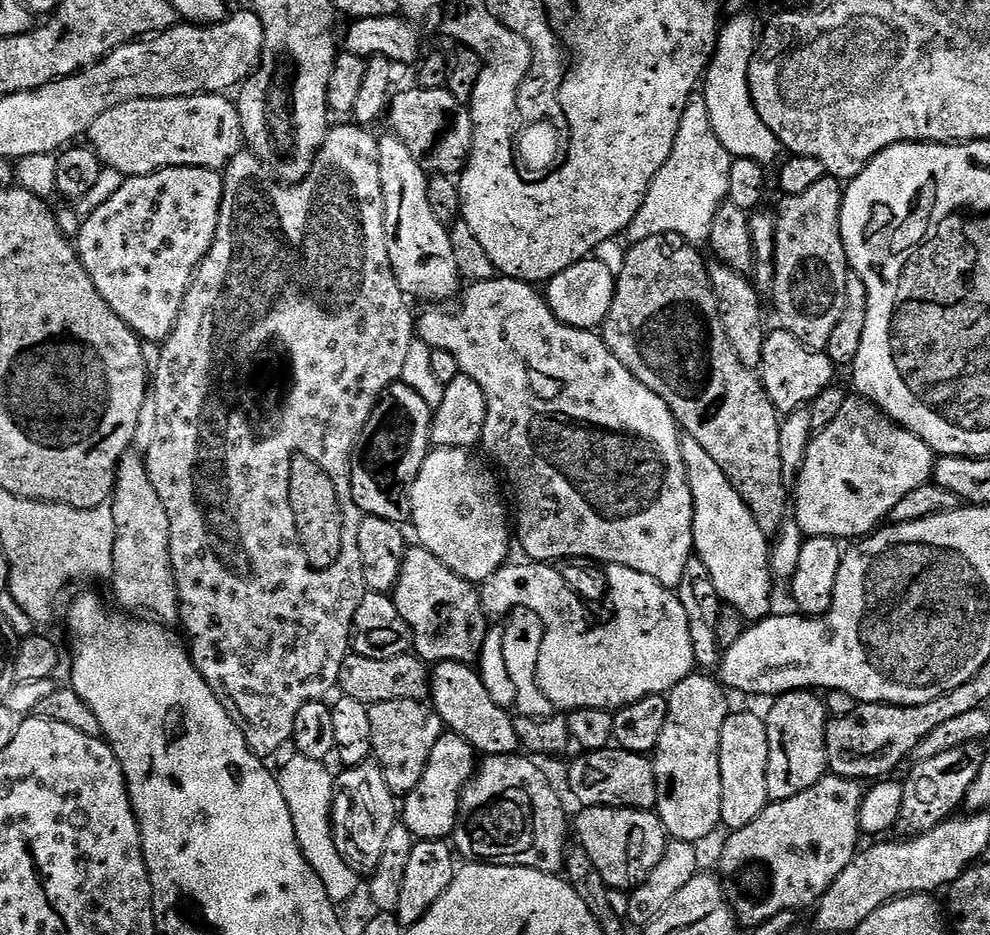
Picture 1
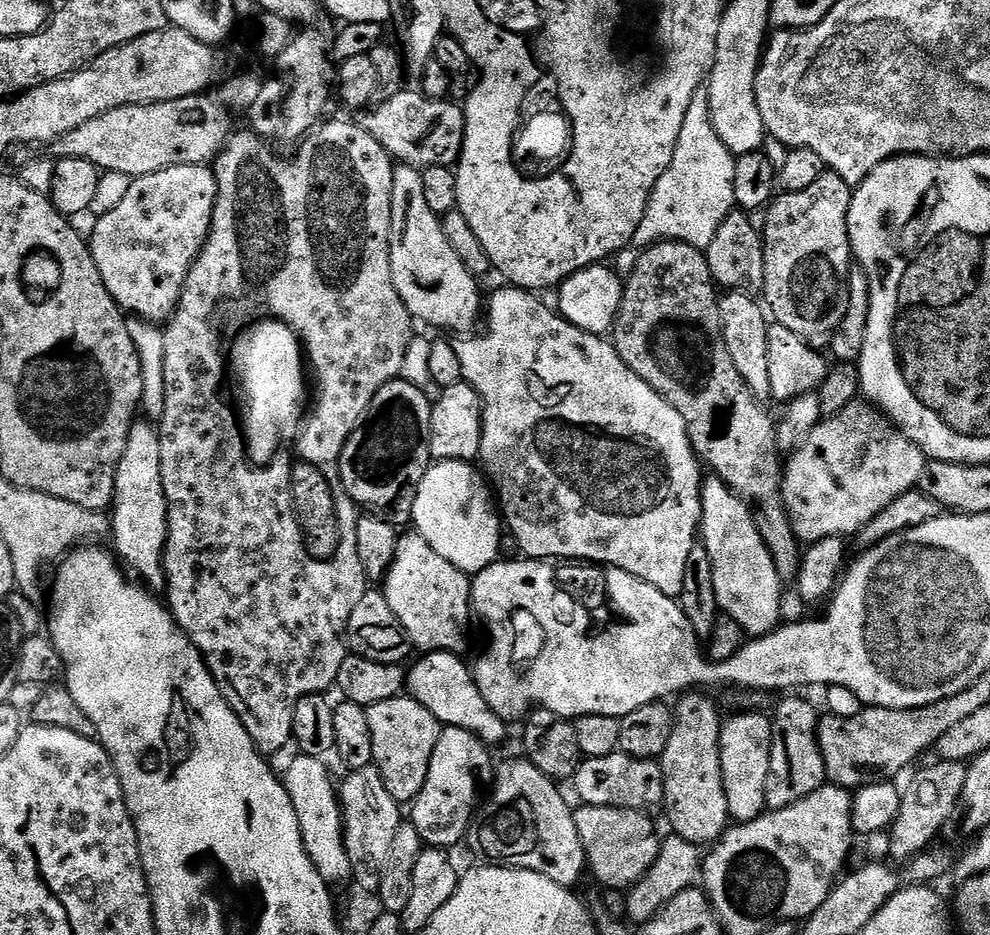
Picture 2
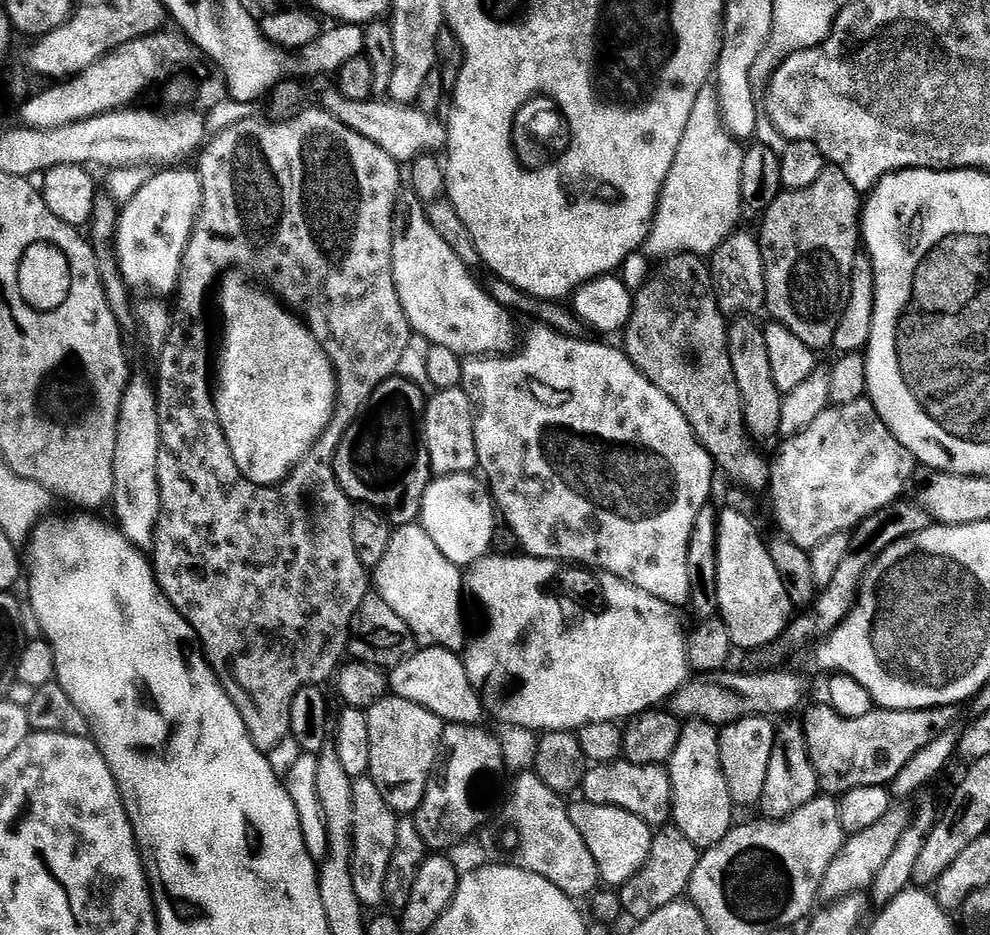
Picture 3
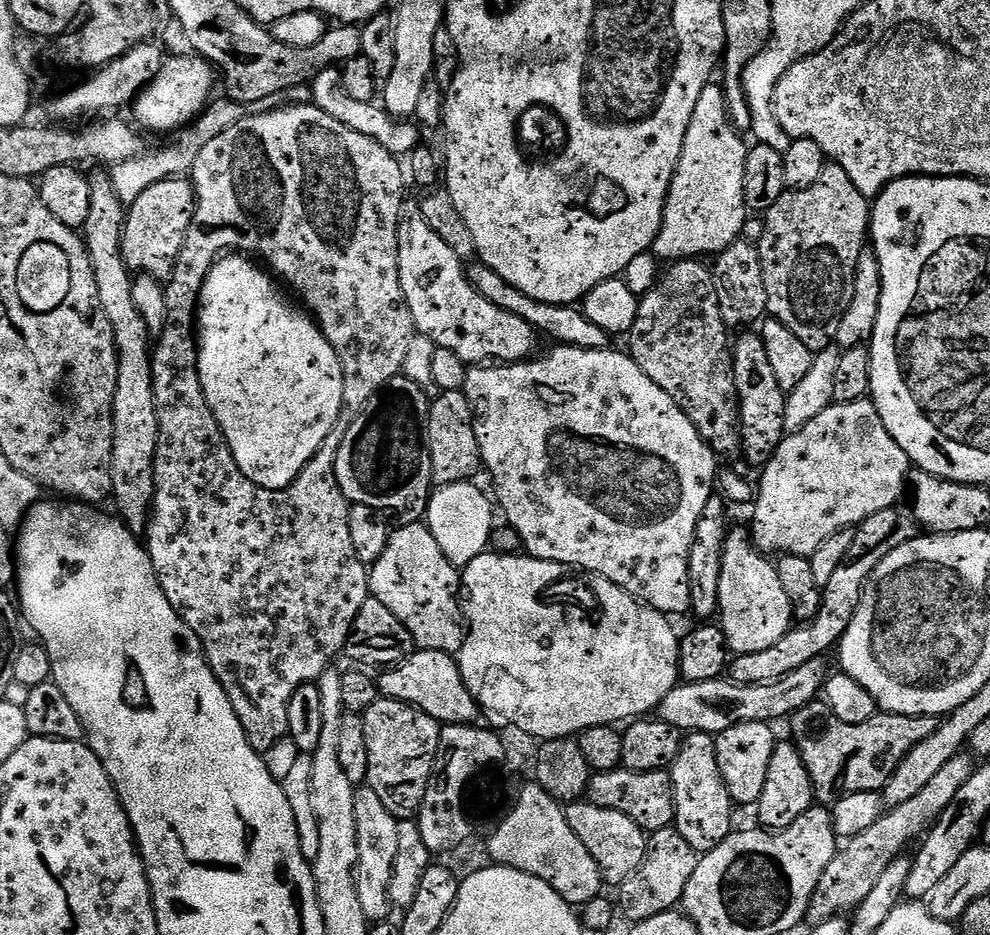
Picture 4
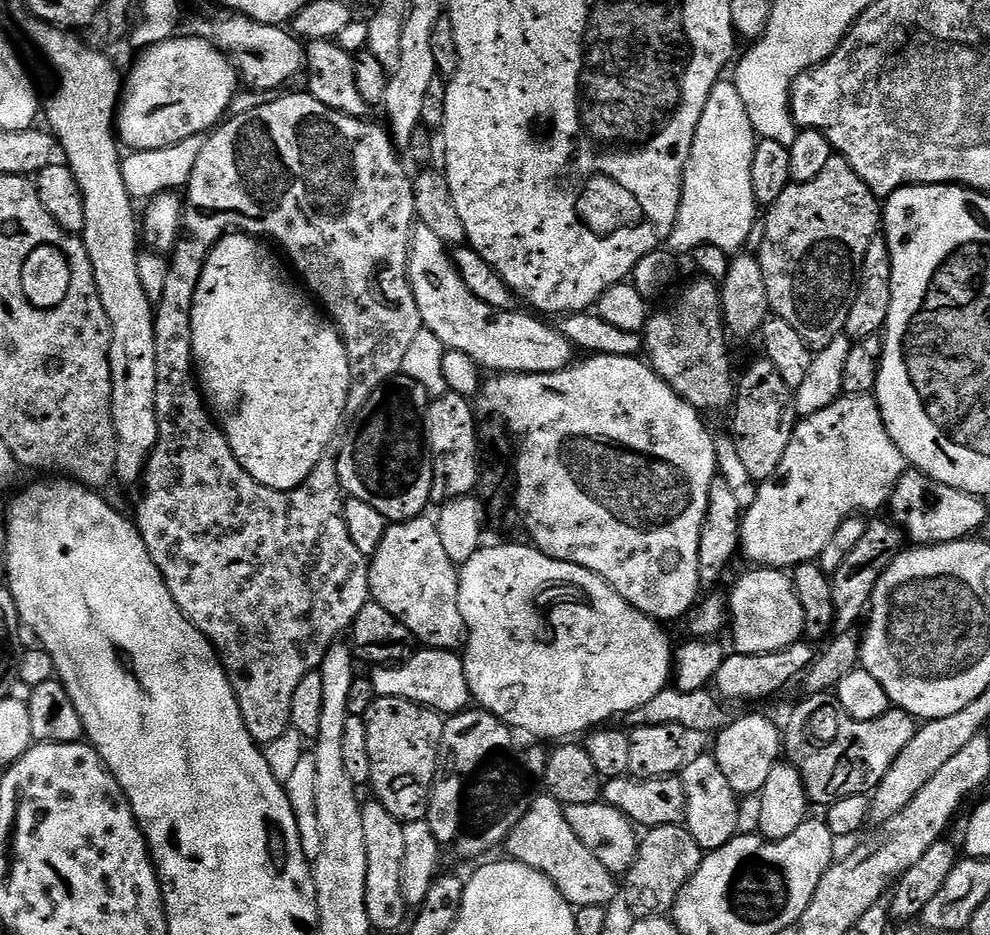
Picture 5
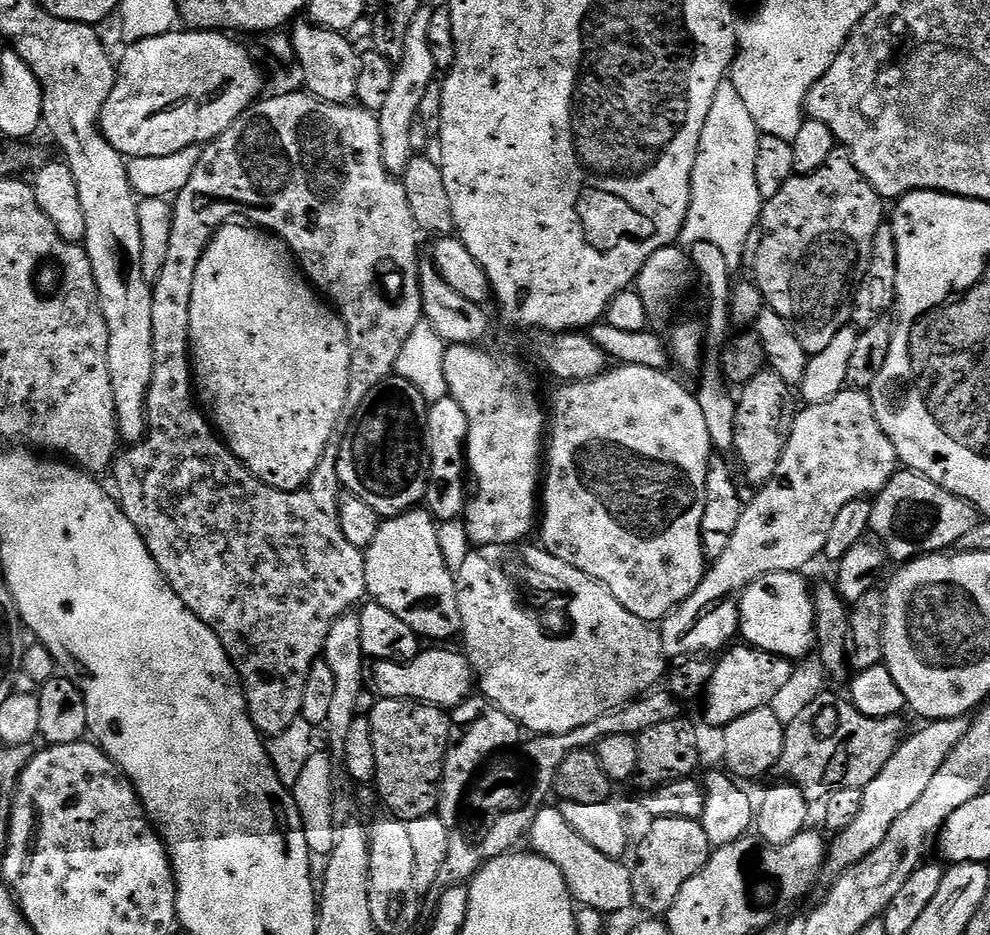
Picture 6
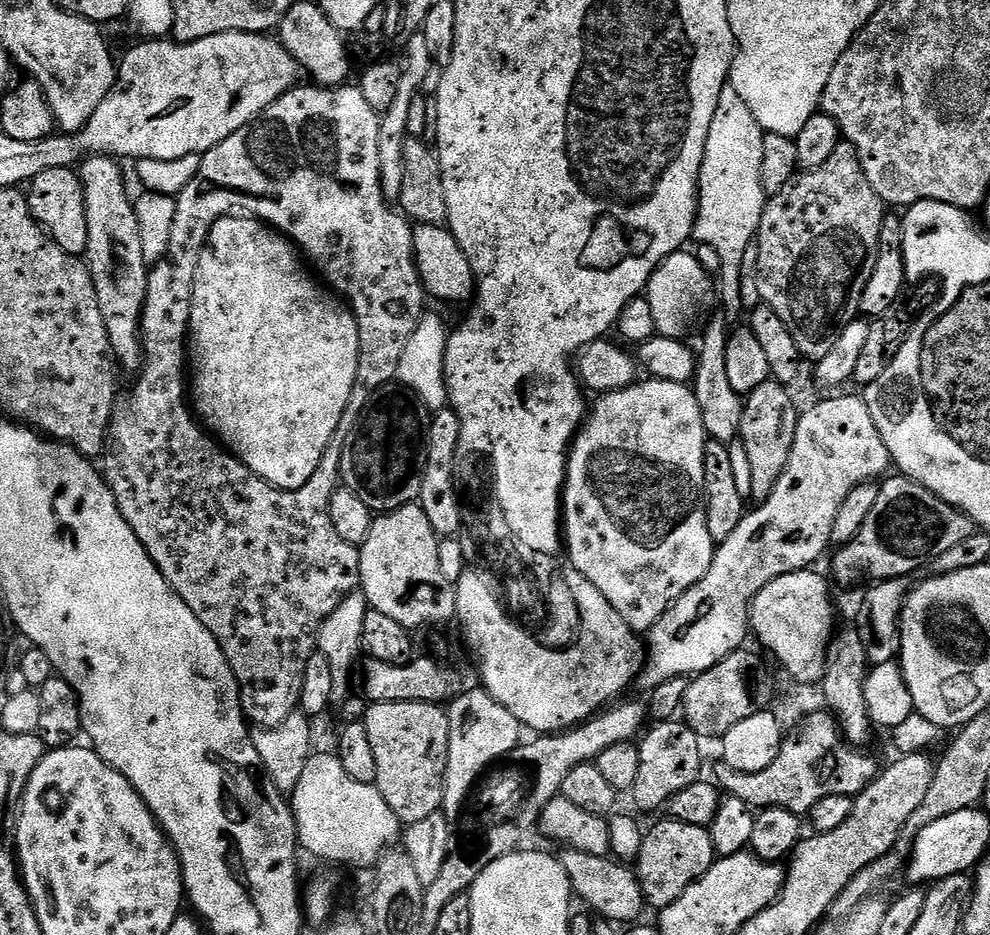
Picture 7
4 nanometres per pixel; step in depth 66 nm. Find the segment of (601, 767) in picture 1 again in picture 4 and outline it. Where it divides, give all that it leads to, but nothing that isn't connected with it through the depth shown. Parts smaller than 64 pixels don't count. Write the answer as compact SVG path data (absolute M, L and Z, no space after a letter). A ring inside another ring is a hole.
M626 767L612 772L597 772L591 777L586 793L587 803L618 810L626 818L634 818L645 833L651 834L663 828L673 827L676 819L676 795L672 789L672 777L667 771L635 772Z

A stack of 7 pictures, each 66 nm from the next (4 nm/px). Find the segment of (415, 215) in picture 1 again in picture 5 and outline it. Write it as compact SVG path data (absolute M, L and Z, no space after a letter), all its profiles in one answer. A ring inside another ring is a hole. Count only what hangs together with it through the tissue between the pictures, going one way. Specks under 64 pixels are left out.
M421 223L415 225L408 247L408 281L414 290L414 302L418 302L421 325L436 335L445 349L466 354L477 369L489 368L492 374L515 372L529 376L560 372L573 363L571 342L560 333L559 327L551 328L544 321L547 319L521 310L503 312L486 306L482 298L474 298L457 274L449 249Z

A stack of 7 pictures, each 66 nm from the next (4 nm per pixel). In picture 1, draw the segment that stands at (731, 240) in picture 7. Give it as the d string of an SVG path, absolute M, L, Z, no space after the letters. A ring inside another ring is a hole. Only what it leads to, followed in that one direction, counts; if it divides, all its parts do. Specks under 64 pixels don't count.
M703 91L692 93L682 110L682 122L678 122L678 138L674 138L674 150L670 158L658 170L650 182L646 198L634 214L626 233L629 245L646 242L658 234L678 234L691 244L703 245L711 234L711 222L718 208L728 200L730 166L734 157L718 142L714 126L710 126L710 110L706 110Z

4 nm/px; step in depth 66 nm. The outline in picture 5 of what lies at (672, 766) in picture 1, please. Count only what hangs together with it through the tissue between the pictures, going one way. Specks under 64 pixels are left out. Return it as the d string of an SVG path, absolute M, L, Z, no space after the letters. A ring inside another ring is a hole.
M693 755L682 773L684 792L688 796L683 823L694 842L698 842L698 846L704 849L705 853L709 853L726 846L726 842L730 842L741 831L741 801L730 782L726 782L726 774L722 774L722 766L718 766L715 755L700 755Z

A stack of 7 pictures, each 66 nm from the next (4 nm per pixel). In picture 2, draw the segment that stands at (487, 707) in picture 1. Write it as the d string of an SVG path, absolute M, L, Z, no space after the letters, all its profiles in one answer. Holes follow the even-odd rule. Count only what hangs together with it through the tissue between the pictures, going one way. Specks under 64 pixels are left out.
M429 652L419 657L421 660L417 662L413 668L409 667L406 672L406 688L413 700L422 702L422 706L426 706L426 710L430 710L430 714L434 714L434 718L440 720L441 725L450 728L461 728L462 730L470 730L470 734L474 734L483 744L489 746L503 745L509 738L509 725L502 718L498 718L498 714L494 714L494 710L490 710L490 706L486 703L486 698L482 698L482 690L478 690L476 678L471 667L468 668L463 664L461 657L455 652Z

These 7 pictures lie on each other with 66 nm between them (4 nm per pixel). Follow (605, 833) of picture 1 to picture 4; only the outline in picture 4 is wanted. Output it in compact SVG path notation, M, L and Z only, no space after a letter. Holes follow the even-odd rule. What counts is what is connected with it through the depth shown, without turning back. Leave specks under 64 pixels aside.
M587 802L569 803L564 808L566 822L570 822L570 830L578 834L578 842L590 850L590 858L598 862L600 872L605 881L622 882L642 866L644 855L648 852L649 837L644 829L634 822L634 818L626 818L626 814L618 814L613 808L594 806Z

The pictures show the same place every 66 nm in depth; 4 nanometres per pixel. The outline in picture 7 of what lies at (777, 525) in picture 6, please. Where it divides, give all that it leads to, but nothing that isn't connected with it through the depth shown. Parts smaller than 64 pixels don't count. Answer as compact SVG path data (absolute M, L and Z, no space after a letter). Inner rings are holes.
M859 395L836 396L833 400L814 405L809 412L801 411L798 430L794 434L794 450L790 450L790 462L786 470L782 470L778 486L774 486L770 498L755 505L753 512L752 509L745 511L734 534L719 541L713 551L710 570L706 570L704 577L690 586L682 598L675 600L647 633L646 663L638 677L638 684L647 690L654 690L662 682L670 682L679 676L691 678L709 672L722 662L722 658L741 651L745 647L744 639L750 636L748 611L758 590L774 582L774 578L782 578L782 574L811 569L815 565L812 563L832 544L834 518L838 518L838 510L846 494L859 484L879 481L889 471L887 468L890 468L890 457L886 442L882 442L878 426L874 426L874 418L870 418L870 410Z

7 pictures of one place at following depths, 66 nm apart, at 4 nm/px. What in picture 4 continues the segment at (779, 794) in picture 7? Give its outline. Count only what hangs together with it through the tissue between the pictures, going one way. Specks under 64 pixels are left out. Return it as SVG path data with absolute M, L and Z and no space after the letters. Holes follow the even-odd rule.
M820 698L797 710L791 717L791 722L791 735L794 737L796 749L802 754L802 762L812 779L815 799L820 802L832 802L852 792L880 792L898 770L902 758L906 758L906 754L910 754L910 750L914 750L918 742L926 742L926 738L930 738L930 734L934 734L938 727L935 716L899 716L896 712L877 714L866 722L857 724L842 722Z

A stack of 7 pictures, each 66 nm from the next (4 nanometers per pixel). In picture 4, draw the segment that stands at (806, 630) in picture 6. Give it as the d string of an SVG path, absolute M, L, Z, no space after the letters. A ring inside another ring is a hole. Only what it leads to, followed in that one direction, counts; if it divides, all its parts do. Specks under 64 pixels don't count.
M734 528L724 537L718 623L724 629L729 649L736 656L749 656L779 644L794 627L794 617L775 563L756 547L745 529Z

